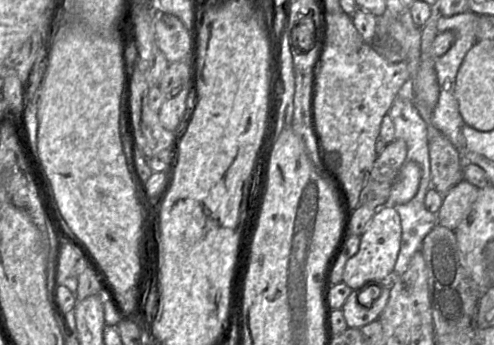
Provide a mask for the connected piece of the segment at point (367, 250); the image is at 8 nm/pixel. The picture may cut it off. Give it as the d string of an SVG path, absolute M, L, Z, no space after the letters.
M385 204L376 210L363 234L357 253L346 262L343 270L343 282L352 290L360 290L371 282L380 282L393 270L401 244L401 220L394 205Z

